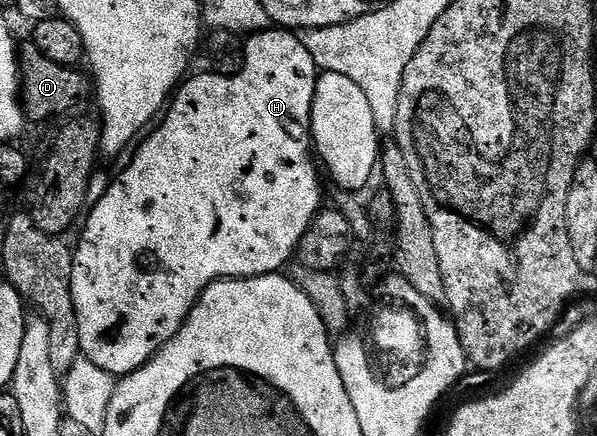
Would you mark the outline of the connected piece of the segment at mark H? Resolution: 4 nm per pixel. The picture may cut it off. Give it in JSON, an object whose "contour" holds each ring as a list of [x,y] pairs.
{"contour":[[[290,29],[260,31],[257,35],[249,36],[244,46],[246,61],[237,75],[209,73],[210,75],[204,76],[203,79],[187,78],[177,88],[164,118],[137,144],[139,147],[134,160],[119,173],[118,180],[99,197],[98,204],[89,208],[90,216],[89,211],[85,216],[86,228],[82,231],[82,240],[79,241],[78,247],[76,243],[73,248],[72,269],[74,312],[78,322],[81,354],[115,377],[139,371],[182,328],[183,321],[190,316],[190,310],[198,304],[204,289],[208,289],[212,283],[218,282],[219,279],[254,279],[257,275],[281,272],[295,258],[298,243],[323,206],[322,183],[318,180],[320,167],[312,150],[310,133],[310,106],[320,74],[318,66],[312,61],[312,53],[304,49],[297,34]]]}

